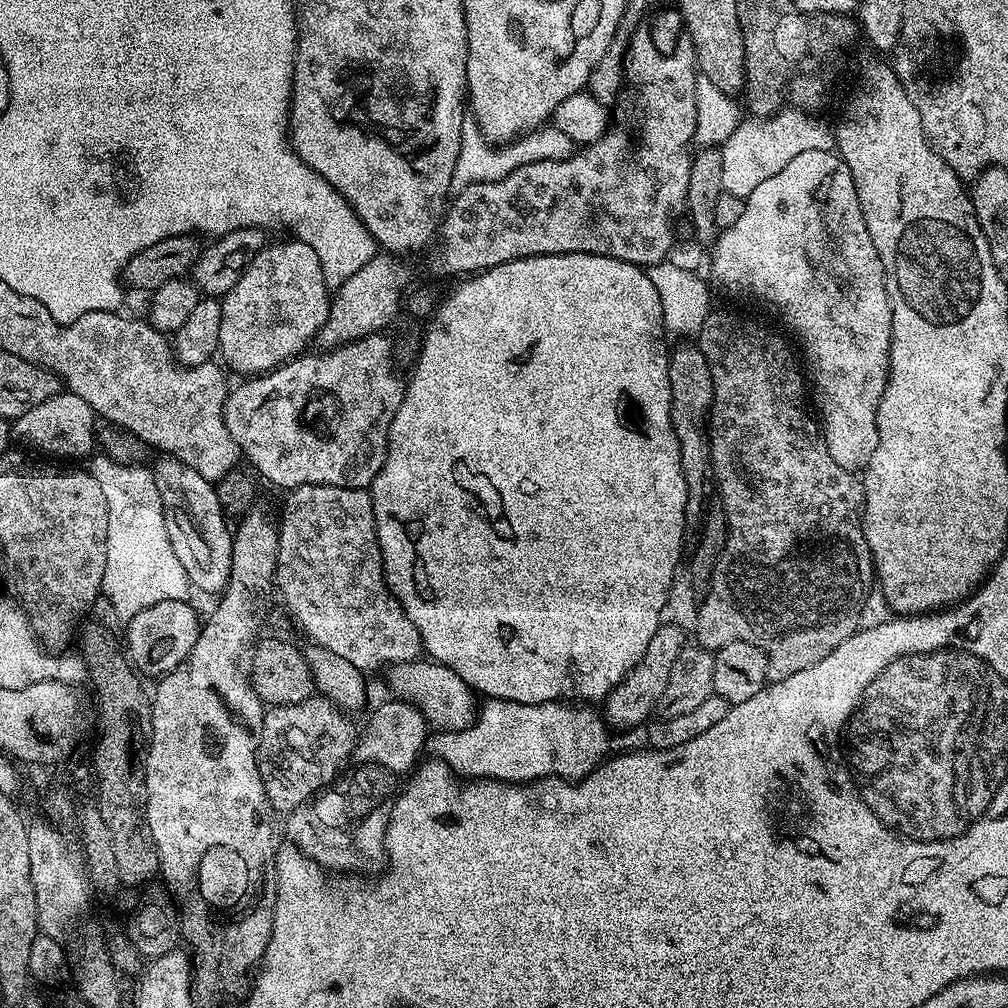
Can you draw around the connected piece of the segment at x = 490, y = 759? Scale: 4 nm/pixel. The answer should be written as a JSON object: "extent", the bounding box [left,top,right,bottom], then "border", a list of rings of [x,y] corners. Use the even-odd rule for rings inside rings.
{"extent":[430,699,609,782],"border":[[[485,699],[479,705],[476,720],[457,732],[433,735],[430,748],[461,778],[531,782],[545,778],[559,778],[579,782],[590,775],[609,755],[606,725],[599,715],[587,712],[587,707],[551,700],[545,704],[519,704],[509,700]]]}

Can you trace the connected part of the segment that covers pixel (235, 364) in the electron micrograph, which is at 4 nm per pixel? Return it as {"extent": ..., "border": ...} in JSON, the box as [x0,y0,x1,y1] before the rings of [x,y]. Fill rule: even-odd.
{"extent":[219,238,330,378],"border":[[[284,238],[281,244],[269,243],[258,253],[254,259],[252,259],[244,273],[242,278],[238,280],[229,292],[222,297],[220,305],[222,306],[222,334],[220,335],[220,350],[219,355],[224,356],[224,360],[233,368],[236,372],[245,372],[243,375],[248,378],[255,378],[261,374],[267,374],[272,371],[273,368],[278,368],[282,364],[288,363],[289,360],[301,355],[305,351],[304,348],[309,343],[310,345],[315,341],[317,334],[320,332],[320,328],[326,322],[328,317],[328,309],[330,307],[330,289],[326,278],[322,274],[322,262],[318,258],[318,254],[314,254],[314,250],[310,250],[310,246],[306,242],[297,240],[295,238]]]}

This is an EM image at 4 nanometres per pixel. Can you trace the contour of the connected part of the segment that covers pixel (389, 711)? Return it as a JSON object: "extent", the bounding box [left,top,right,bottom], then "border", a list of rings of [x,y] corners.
{"extent":[354,698,430,774],"border":[[[388,698],[385,704],[380,704],[373,710],[368,725],[365,728],[363,725],[354,756],[359,763],[377,764],[397,774],[408,774],[417,767],[421,759],[420,751],[426,748],[429,736],[430,725],[416,705],[408,704],[405,700]]]}

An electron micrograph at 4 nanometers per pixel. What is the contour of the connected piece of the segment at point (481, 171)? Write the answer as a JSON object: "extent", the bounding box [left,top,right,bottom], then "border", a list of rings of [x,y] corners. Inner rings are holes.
{"extent":[452,119,574,194],"border":[[[475,119],[464,121],[462,142],[458,150],[458,162],[454,166],[452,175],[452,192],[459,194],[466,190],[466,186],[474,186],[478,182],[494,182],[510,175],[518,166],[526,166],[530,162],[546,162],[547,160],[565,160],[572,155],[574,145],[562,130],[555,126],[538,128],[534,132],[521,135],[519,138],[493,146],[476,125]]]}

